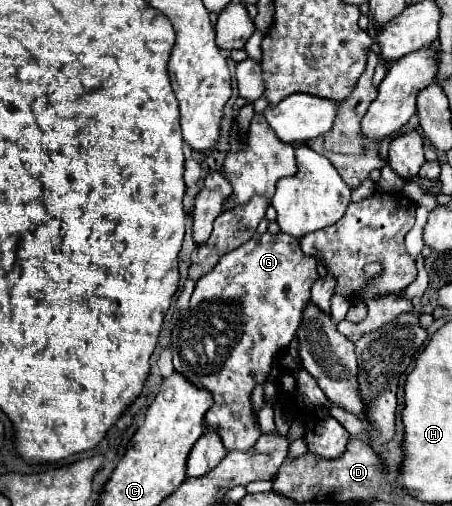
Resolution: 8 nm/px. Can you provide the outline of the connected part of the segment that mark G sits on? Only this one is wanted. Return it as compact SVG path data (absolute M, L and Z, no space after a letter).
M284 232L256 234L234 252L224 254L218 264L196 282L188 310L180 314L172 330L172 358L174 370L180 372L192 386L204 388L212 394L214 404L206 412L204 426L218 432L226 450L250 450L260 438L260 424L254 418L254 406L250 402L252 390L264 384L272 370L272 360L278 350L286 348L300 326L302 312L310 302L310 288L318 278L316 258L304 256L300 242Z

